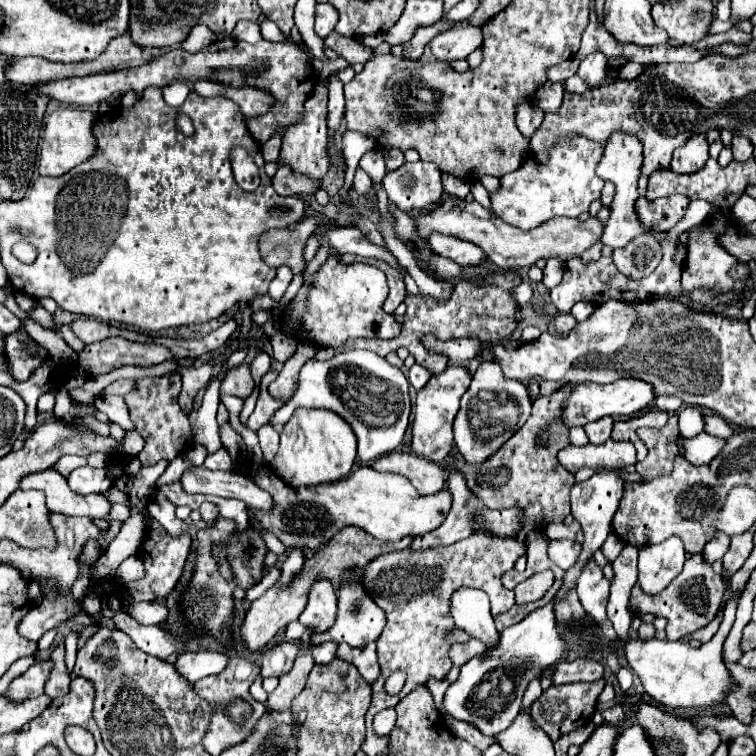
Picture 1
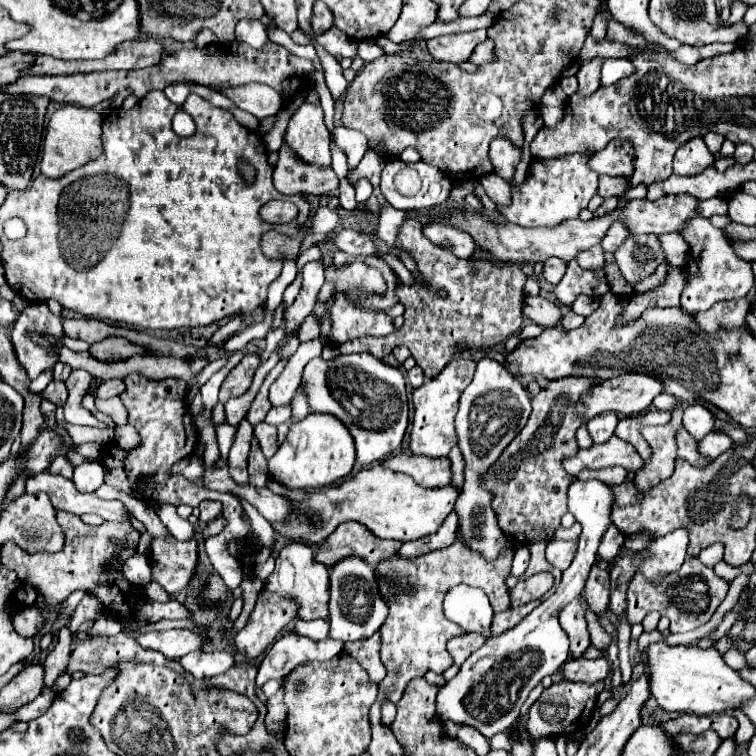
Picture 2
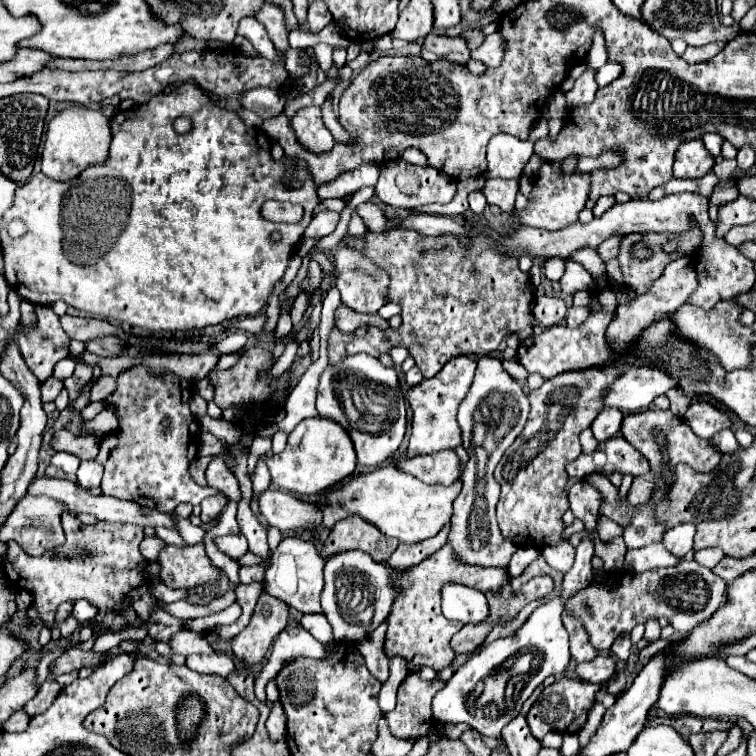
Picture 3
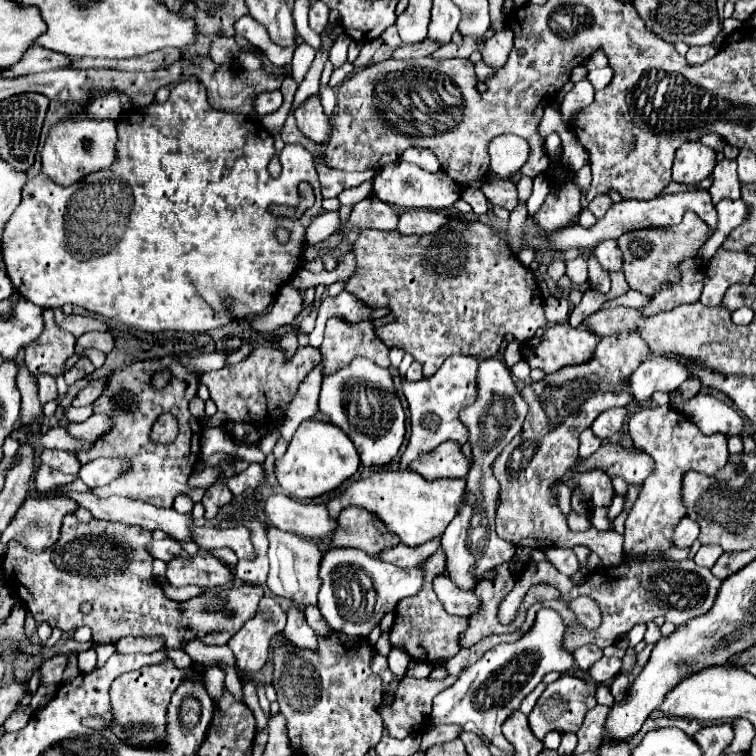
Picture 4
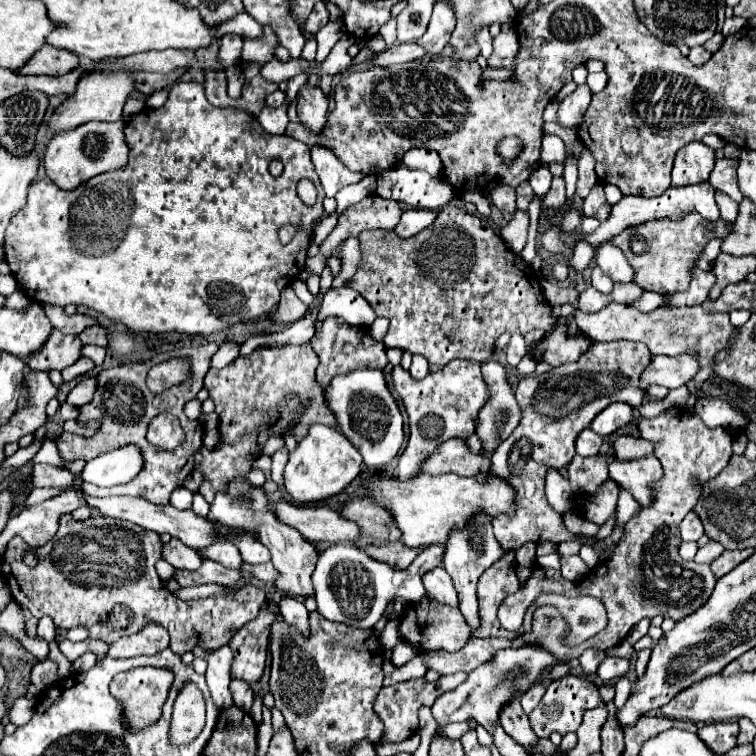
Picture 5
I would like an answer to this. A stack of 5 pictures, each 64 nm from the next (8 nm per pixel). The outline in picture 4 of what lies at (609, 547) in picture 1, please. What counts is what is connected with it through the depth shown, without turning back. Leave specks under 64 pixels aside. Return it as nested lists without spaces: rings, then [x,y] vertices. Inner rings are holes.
[[[600,506],[600,508],[594,508],[592,510],[592,526],[596,530],[608,530],[610,528],[610,522],[608,522],[608,506]]]

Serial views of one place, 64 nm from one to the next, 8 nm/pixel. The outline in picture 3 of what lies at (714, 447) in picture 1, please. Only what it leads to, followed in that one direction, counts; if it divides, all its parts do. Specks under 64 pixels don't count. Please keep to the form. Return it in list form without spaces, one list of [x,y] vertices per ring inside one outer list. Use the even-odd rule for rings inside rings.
[[[724,430],[720,434],[714,434],[710,440],[720,448],[720,452],[726,452],[726,454],[732,454],[732,452],[736,452],[740,448],[740,444],[738,444],[732,430]]]

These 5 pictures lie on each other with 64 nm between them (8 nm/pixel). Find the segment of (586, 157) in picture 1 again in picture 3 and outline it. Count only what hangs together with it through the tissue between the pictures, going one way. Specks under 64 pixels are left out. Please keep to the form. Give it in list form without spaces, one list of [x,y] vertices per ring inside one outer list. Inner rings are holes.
[[[566,158],[562,162],[546,162],[534,180],[534,188],[532,188],[526,210],[522,214],[514,212],[514,216],[522,224],[532,226],[532,228],[562,230],[568,224],[574,224],[578,220],[578,214],[588,200],[588,188],[590,188],[590,174],[576,172],[574,158]]]

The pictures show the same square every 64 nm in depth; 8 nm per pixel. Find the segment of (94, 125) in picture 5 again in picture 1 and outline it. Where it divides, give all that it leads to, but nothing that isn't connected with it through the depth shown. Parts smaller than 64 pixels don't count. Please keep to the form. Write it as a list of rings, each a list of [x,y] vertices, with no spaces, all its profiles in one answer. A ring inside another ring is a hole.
[[[66,106],[52,112],[46,120],[42,148],[40,148],[40,176],[62,176],[70,172],[76,164],[86,162],[96,154],[96,136],[94,136],[96,114],[90,110],[78,110],[78,106]]]

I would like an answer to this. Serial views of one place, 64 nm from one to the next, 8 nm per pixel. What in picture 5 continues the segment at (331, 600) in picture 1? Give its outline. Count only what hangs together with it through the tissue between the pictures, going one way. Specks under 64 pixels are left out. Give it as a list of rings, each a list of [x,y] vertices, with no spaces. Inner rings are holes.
[[[236,476],[234,480],[230,480],[226,484],[224,490],[216,492],[216,496],[210,504],[210,514],[208,516],[212,520],[220,522],[226,528],[244,530],[244,532],[254,534],[270,550],[272,564],[280,572],[280,578],[274,582],[278,590],[282,590],[290,596],[296,596],[296,598],[304,598],[304,596],[314,594],[310,576],[312,576],[316,560],[318,560],[318,550],[312,542],[304,540],[304,536],[296,528],[292,528],[288,524],[280,524],[278,516],[272,512],[272,506],[268,502],[266,492],[260,486],[250,484],[246,476]]]

